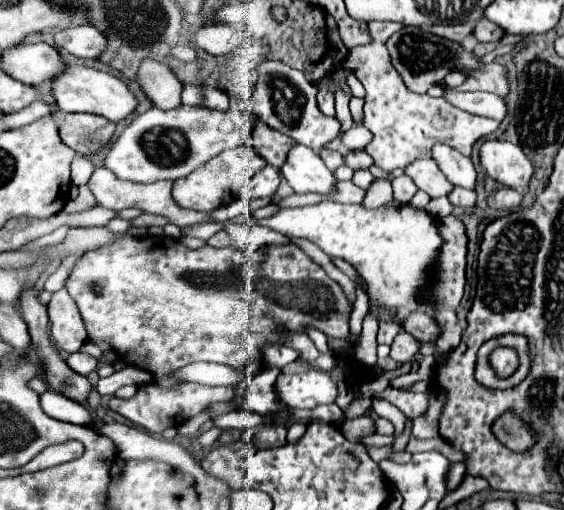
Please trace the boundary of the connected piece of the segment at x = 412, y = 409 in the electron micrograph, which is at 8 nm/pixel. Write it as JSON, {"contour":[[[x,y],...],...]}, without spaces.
{"contour":[[[389,386],[374,395],[378,400],[387,400],[394,404],[406,417],[417,418],[428,409],[428,395],[426,393],[412,393]]]}

